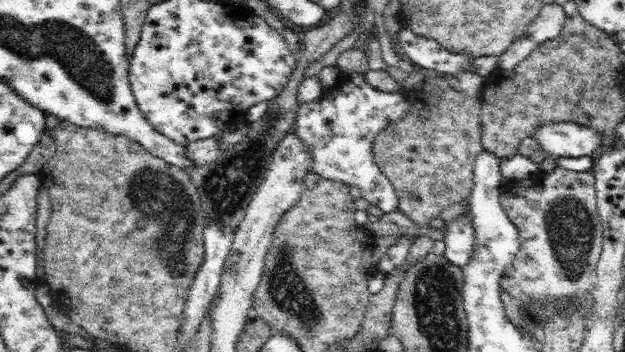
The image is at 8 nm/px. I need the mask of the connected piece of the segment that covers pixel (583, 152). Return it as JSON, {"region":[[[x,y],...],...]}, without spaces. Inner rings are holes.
{"region":[[[574,122],[541,125],[533,137],[542,150],[557,159],[595,157],[603,149],[600,133]]]}

